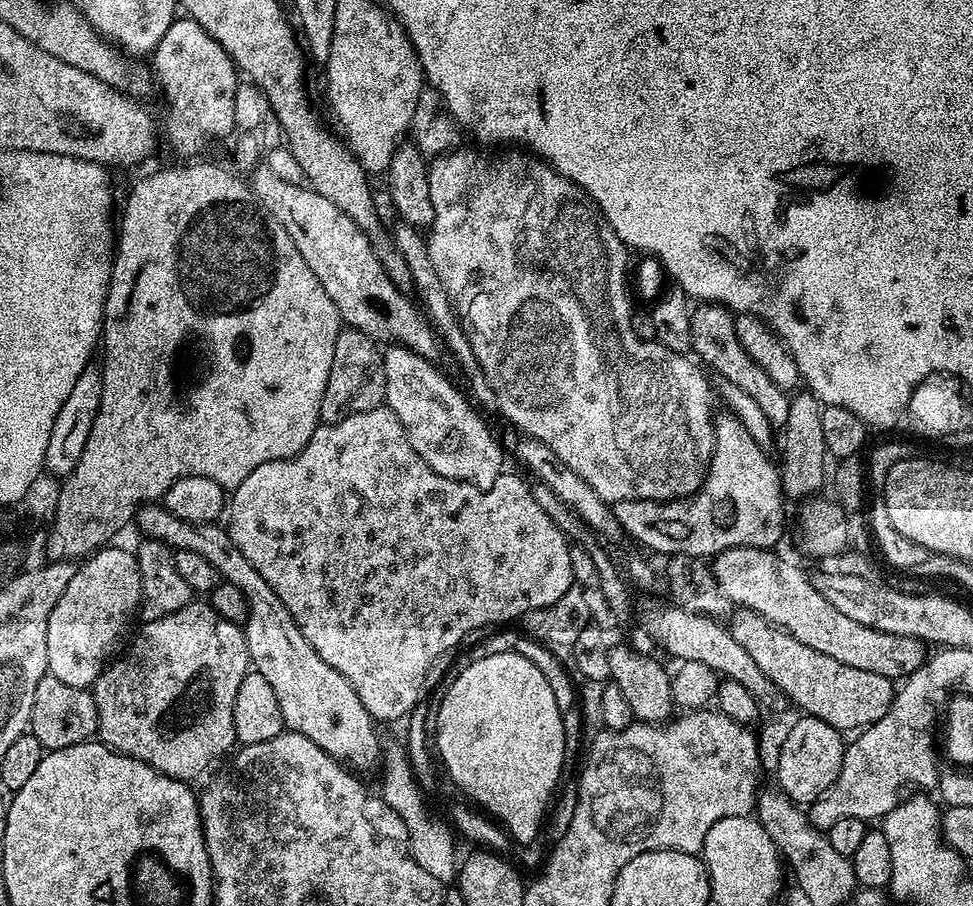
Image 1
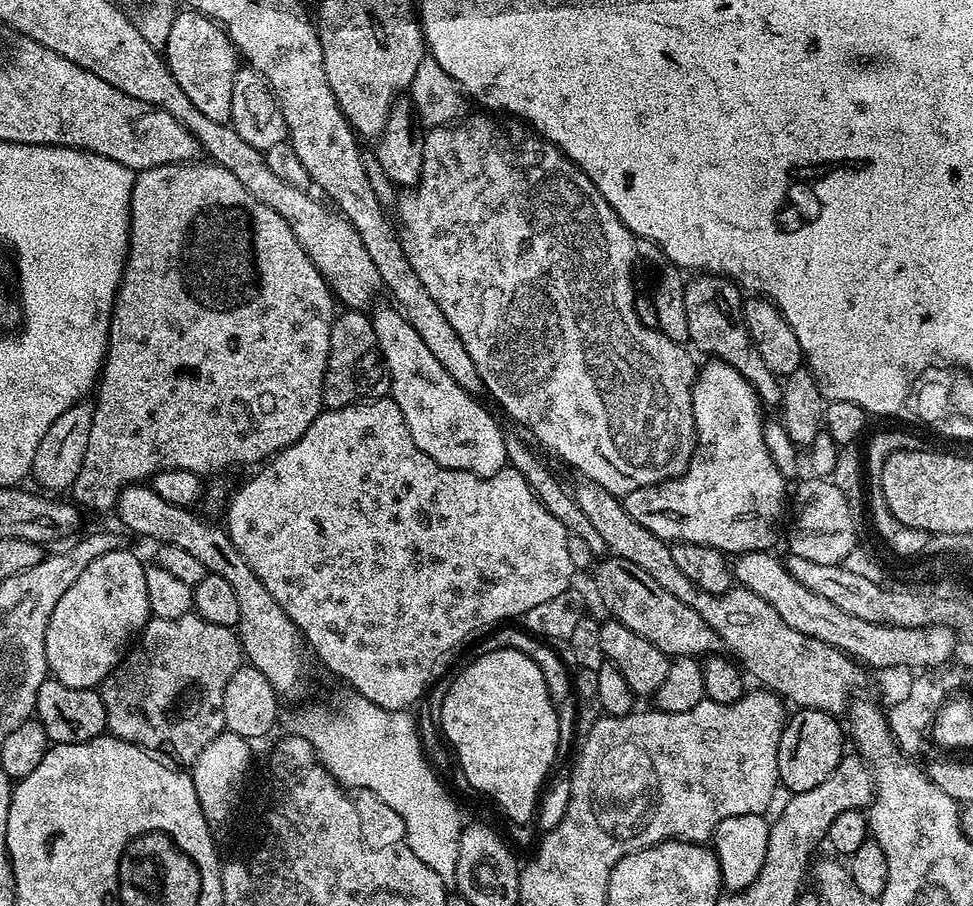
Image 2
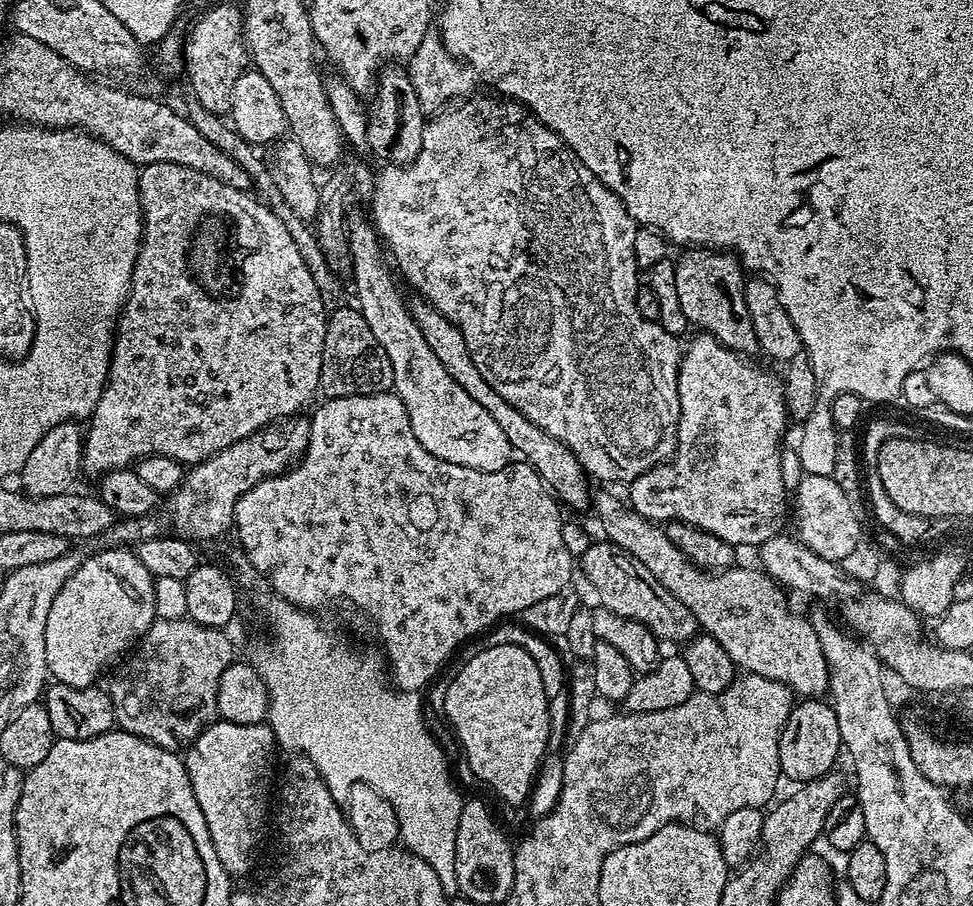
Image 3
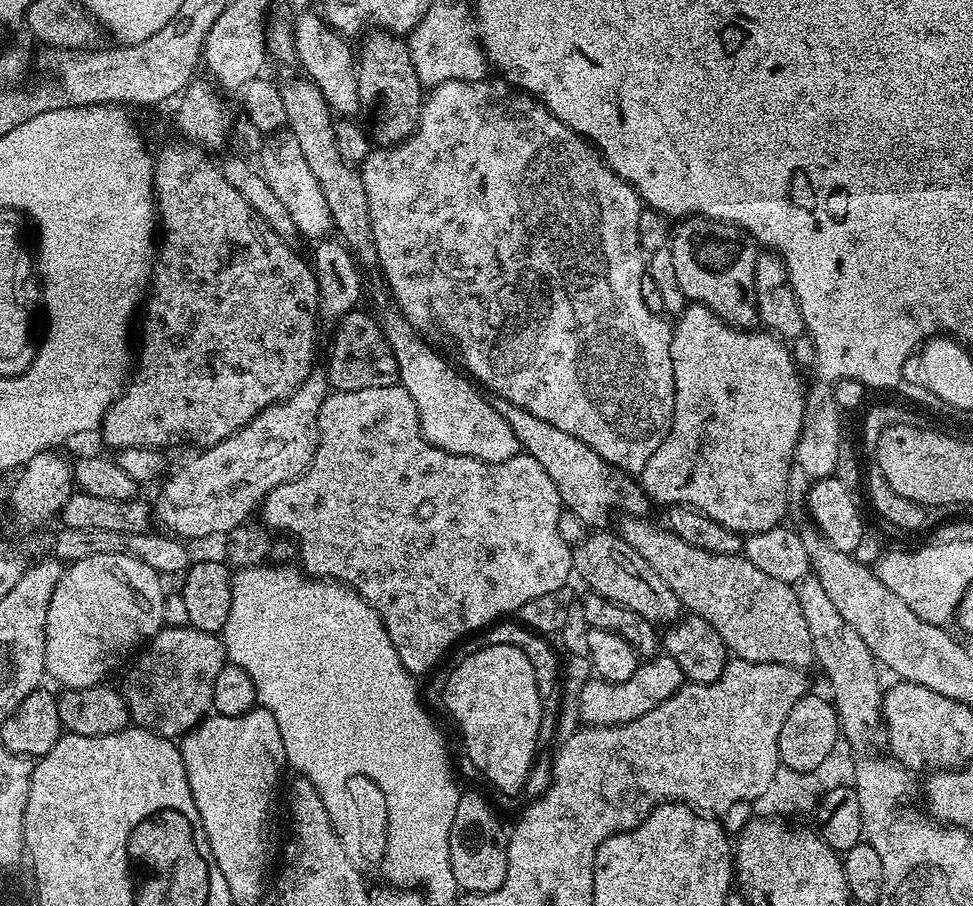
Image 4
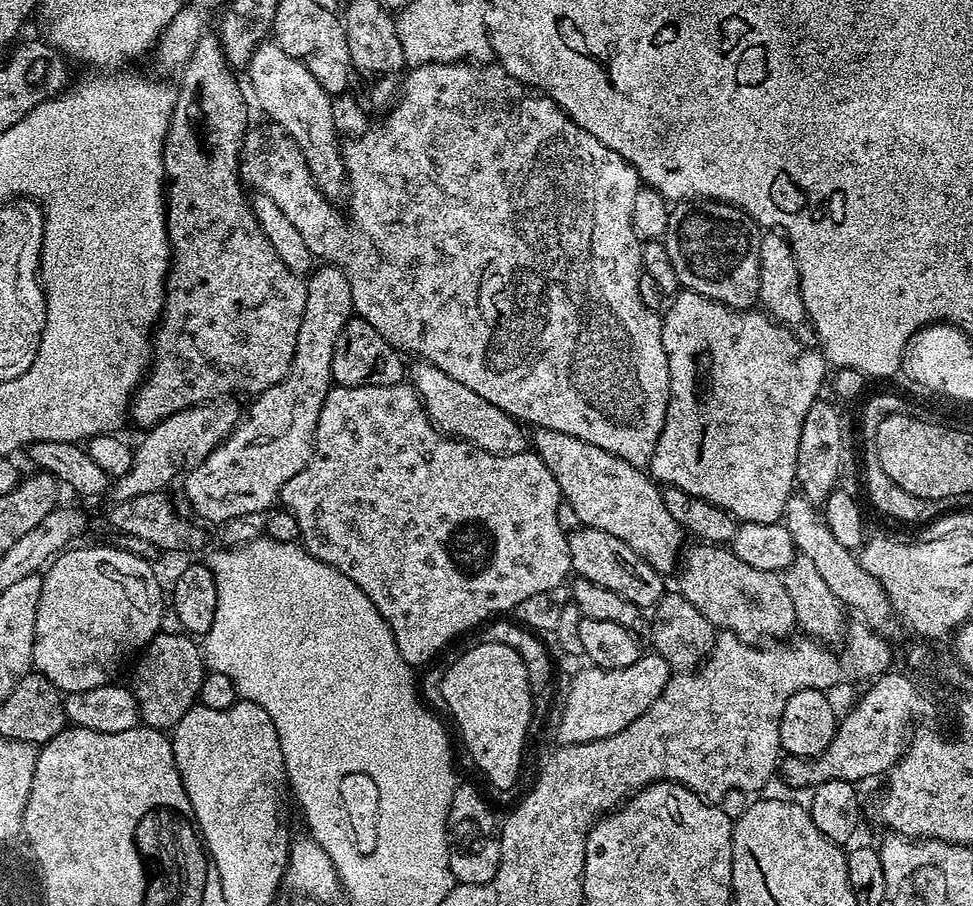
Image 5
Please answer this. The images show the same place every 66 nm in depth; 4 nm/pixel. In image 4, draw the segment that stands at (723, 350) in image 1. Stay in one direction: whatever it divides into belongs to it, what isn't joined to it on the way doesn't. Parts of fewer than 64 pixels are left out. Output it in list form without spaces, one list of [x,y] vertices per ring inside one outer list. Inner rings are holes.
[[[690,216],[679,221],[670,236],[674,258],[674,278],[682,286],[685,301],[706,306],[716,316],[721,316],[728,325],[737,330],[752,330],[758,319],[755,298],[755,262],[758,245],[742,228],[725,224],[723,220],[710,220],[706,216]]]

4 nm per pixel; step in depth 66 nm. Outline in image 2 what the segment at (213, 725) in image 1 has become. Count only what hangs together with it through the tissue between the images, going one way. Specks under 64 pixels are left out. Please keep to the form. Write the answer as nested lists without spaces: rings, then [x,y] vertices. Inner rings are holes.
[[[191,610],[180,618],[149,619],[131,648],[116,669],[98,685],[100,697],[106,706],[107,731],[153,754],[173,756],[168,758],[181,760],[176,762],[184,766],[191,765],[198,754],[202,754],[202,750],[206,750],[206,746],[225,731],[223,694],[230,676],[242,665],[239,635],[226,626],[206,622]]]

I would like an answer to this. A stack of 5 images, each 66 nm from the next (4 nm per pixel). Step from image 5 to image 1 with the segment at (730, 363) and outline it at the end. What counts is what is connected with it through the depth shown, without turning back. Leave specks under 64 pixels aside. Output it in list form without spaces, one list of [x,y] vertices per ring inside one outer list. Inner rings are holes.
[[[723,415],[715,417],[716,437],[712,460],[708,463],[704,484],[693,496],[667,502],[618,500],[611,505],[614,518],[618,518],[620,531],[625,537],[637,540],[642,547],[649,548],[652,552],[661,552],[661,557],[664,558],[669,556],[715,558],[719,552],[731,548],[772,550],[777,547],[776,543],[784,532],[784,504],[786,505],[784,488],[780,485],[780,469],[773,461],[772,464],[768,461],[769,453],[756,444],[736,416]]]

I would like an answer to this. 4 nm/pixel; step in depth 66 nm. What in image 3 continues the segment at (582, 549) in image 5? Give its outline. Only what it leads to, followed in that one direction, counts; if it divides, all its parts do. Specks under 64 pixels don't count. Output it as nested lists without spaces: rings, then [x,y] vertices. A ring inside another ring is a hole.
[[[600,538],[593,542],[586,554],[578,557],[578,568],[584,571],[589,586],[596,591],[599,607],[622,614],[622,618],[642,622],[661,642],[669,640],[680,646],[697,637],[698,625],[694,614],[690,614],[690,610],[686,610],[686,606],[682,606],[682,602],[678,602],[678,598],[674,598],[674,594],[670,594],[666,586],[662,586],[646,566],[642,566],[642,562],[638,562],[638,558],[626,554],[626,550],[611,544],[608,539]]]

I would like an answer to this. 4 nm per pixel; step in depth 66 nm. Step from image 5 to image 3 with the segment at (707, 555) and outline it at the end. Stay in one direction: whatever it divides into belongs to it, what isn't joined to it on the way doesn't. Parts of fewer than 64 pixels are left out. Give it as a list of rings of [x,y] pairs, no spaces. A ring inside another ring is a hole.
[[[600,492],[597,496],[595,493],[594,508],[596,504],[596,516],[604,531],[601,533],[611,544],[638,558],[694,614],[697,625],[722,644],[737,669],[782,682],[800,698],[820,698],[828,692],[828,663],[826,654],[822,654],[822,642],[818,642],[815,623],[788,608],[785,589],[767,572],[756,566],[737,566],[725,572],[700,568],[674,546],[657,521],[642,518],[631,504],[621,497],[620,500],[612,492]]]

